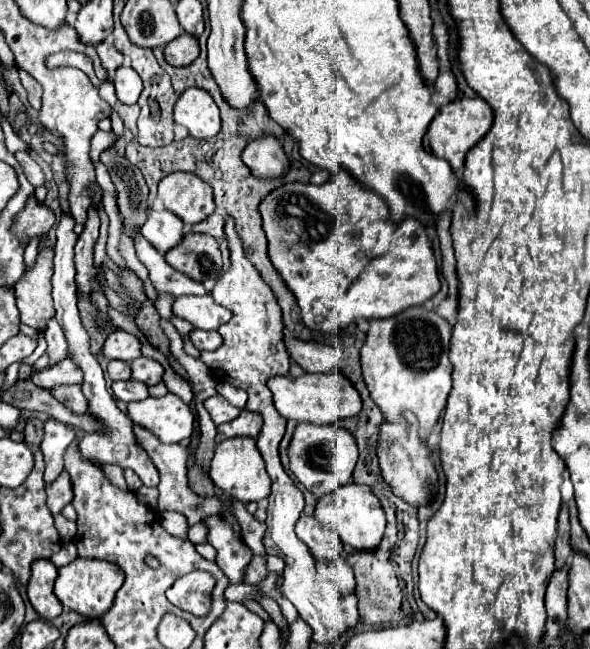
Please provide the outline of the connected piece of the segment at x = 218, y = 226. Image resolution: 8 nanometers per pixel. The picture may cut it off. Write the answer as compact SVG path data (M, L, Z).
M215 211L215 213L209 215L205 221L195 223L195 225L191 227L191 231L195 231L195 233L207 233L207 235L211 235L211 237L215 237L215 239L219 241L219 239L225 237L225 233L223 233L223 223L225 223L223 213L221 213L221 211Z

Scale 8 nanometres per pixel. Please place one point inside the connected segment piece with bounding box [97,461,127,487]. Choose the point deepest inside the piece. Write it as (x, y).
(115, 474)

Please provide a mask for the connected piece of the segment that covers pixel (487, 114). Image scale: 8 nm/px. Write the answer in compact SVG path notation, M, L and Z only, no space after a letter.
M481 97L455 99L451 103L439 107L439 113L431 121L429 131L425 135L425 147L429 143L431 153L439 159L445 159L451 165L451 169L463 169L465 153L485 137L491 123L493 123L493 111L487 103L481 101Z

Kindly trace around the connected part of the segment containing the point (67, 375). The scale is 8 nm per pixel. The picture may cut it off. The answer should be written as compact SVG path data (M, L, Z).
M67 359L67 361L57 363L51 369L45 369L41 373L33 375L31 381L35 385L41 385L43 389L51 389L53 385L75 385L75 383L83 381L83 371L75 361Z

